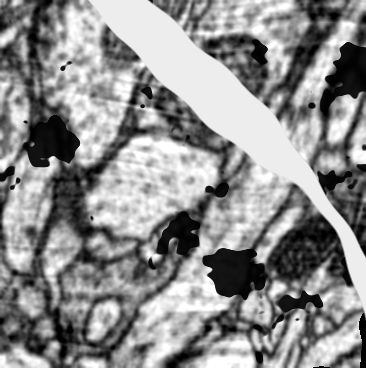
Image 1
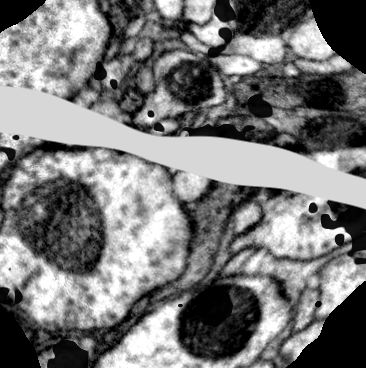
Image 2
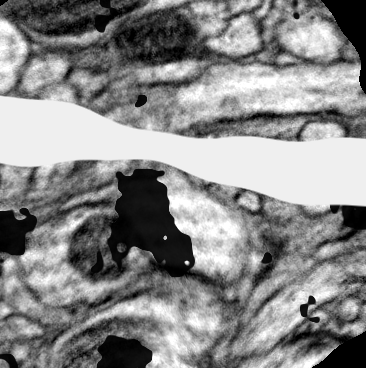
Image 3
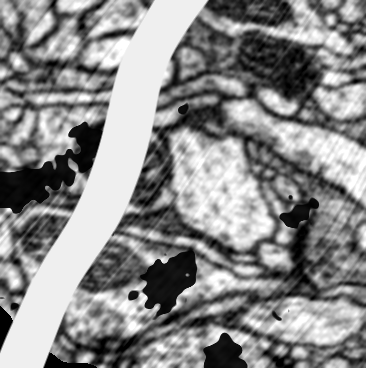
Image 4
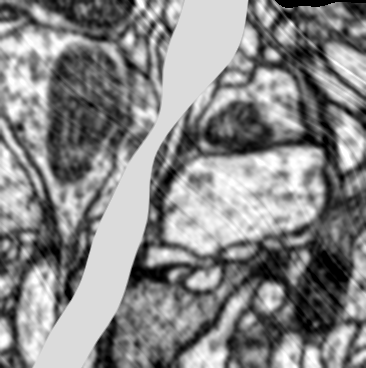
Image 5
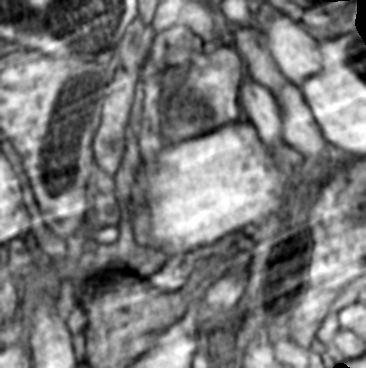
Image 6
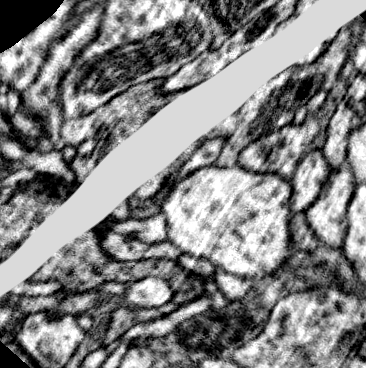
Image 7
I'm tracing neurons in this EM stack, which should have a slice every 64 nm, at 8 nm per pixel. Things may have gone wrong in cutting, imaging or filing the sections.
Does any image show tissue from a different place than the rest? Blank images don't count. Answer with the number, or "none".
2

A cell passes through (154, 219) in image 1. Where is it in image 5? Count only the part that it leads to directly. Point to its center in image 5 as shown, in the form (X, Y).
(226, 199)

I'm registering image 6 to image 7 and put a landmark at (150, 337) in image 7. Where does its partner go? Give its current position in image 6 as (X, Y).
(256, 333)

